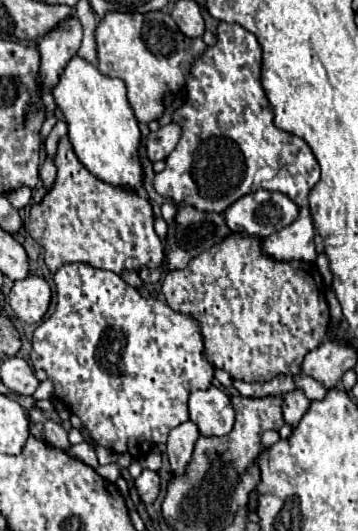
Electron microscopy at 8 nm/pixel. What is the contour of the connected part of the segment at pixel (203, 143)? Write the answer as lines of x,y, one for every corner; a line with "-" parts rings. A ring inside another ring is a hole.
219,23
217,45
209,47
193,63
185,83
185,93
187,97
183,105
173,113
173,121
181,125
183,135
177,147
165,159
165,169
155,175
155,191
179,205
193,205
205,213
223,213
237,199
258,189
285,193
299,205
301,213
295,222
279,233
263,238
261,249
275,261
315,261
315,229
309,217
307,193
319,181
317,159
301,137
295,137
273,125
273,109
265,97
265,91
261,89
261,45
257,37
237,23

